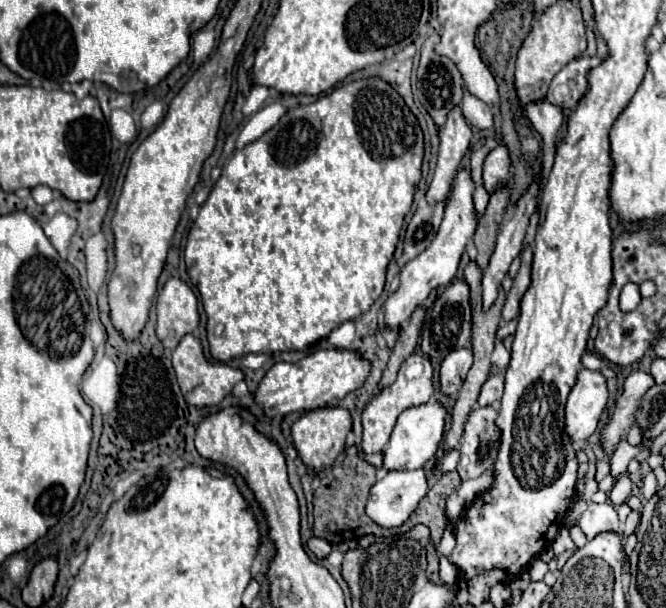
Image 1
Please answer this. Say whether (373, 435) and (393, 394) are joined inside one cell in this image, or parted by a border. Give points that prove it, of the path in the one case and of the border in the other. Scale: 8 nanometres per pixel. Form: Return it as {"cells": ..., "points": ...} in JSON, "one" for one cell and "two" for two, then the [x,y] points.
{"cells":"one","points":[[367,426],[365,418]]}

